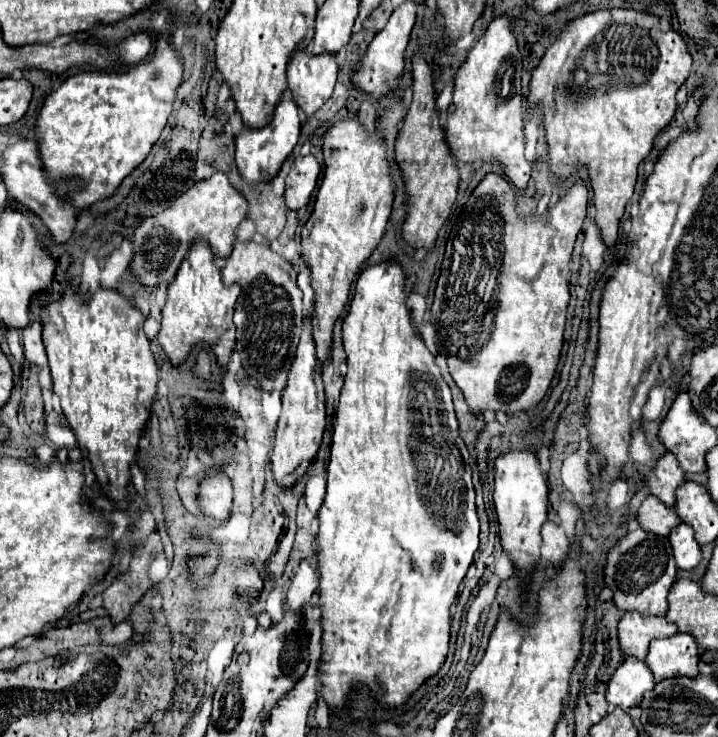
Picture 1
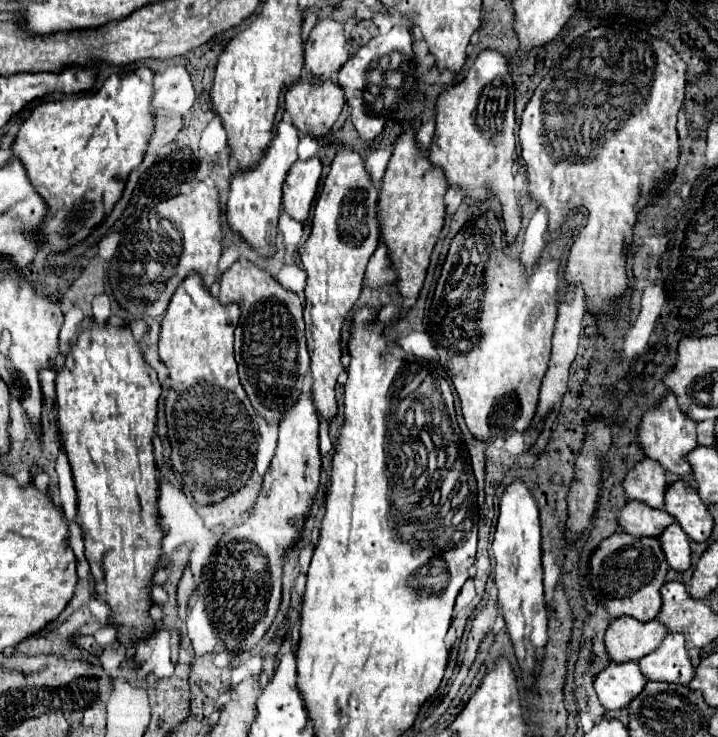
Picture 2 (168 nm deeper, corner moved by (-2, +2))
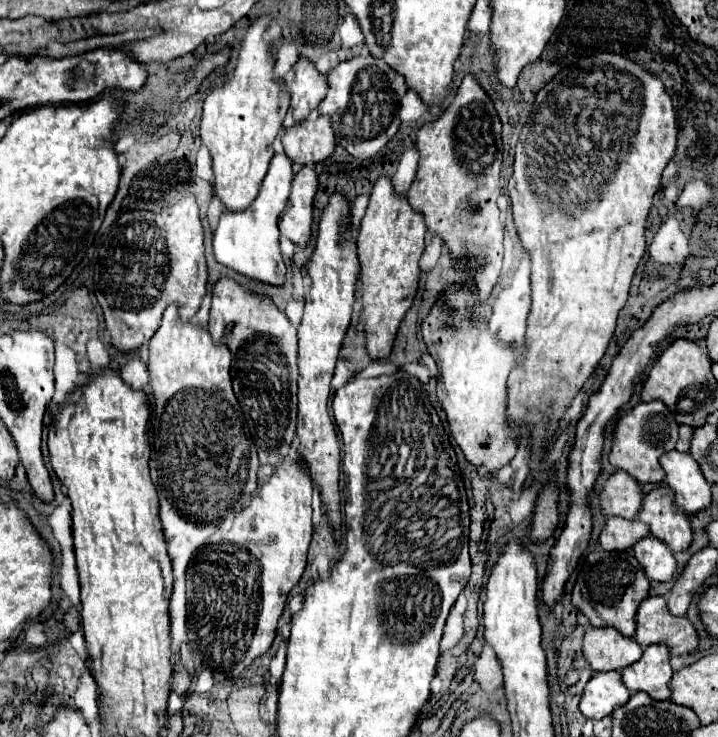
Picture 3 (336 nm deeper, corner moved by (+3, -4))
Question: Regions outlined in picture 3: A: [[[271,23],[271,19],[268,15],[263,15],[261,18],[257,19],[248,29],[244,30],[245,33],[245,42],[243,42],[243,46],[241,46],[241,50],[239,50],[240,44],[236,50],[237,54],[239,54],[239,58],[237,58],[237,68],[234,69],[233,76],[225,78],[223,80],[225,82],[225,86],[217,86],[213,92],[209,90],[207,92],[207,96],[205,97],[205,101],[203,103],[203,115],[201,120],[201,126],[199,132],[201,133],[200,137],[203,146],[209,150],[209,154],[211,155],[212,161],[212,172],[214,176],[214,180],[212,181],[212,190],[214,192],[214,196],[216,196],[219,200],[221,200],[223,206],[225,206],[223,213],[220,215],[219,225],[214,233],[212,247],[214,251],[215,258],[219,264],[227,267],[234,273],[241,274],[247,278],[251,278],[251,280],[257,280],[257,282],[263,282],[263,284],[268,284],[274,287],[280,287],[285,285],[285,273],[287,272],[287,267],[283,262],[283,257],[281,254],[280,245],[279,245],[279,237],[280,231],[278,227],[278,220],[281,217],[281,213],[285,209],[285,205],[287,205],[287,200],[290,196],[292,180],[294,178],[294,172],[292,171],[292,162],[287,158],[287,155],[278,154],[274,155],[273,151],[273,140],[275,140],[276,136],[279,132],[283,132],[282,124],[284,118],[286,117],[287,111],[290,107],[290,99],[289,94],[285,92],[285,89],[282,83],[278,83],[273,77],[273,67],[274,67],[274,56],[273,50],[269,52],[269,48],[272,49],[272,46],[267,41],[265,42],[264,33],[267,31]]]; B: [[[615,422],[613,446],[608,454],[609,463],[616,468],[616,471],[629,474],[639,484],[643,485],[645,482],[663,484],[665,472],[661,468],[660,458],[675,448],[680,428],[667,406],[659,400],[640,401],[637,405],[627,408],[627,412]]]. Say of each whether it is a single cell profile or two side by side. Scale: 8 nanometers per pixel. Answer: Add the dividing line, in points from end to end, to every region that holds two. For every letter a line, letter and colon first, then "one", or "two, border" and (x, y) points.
A: two, border (274, 155), (251, 203), (242, 210), (224, 210)
B: one

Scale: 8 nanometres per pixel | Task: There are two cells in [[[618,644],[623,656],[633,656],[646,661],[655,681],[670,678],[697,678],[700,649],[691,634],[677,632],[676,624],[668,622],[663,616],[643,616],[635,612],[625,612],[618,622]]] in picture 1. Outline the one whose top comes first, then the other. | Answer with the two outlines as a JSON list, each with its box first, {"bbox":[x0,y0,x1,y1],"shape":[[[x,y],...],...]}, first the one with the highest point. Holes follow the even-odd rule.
[{"bbox":[618,612,677,661],"shape":[[[625,612],[618,622],[618,644],[623,656],[645,661],[650,641],[676,634],[677,626],[663,616]]]},{"bbox":[645,632,700,681],"shape":[[[677,632],[666,638],[650,641],[645,661],[655,681],[670,678],[697,678],[700,649],[691,634]]]}]

